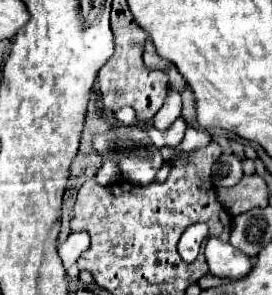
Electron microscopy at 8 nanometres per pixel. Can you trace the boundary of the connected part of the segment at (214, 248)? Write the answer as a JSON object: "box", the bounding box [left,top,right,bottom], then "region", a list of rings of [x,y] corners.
{"box":[205,239,251,279],"region":[[[209,239],[205,245],[205,257],[209,271],[221,279],[243,279],[251,271],[251,259],[245,253],[239,253],[231,243],[219,239]]]}

